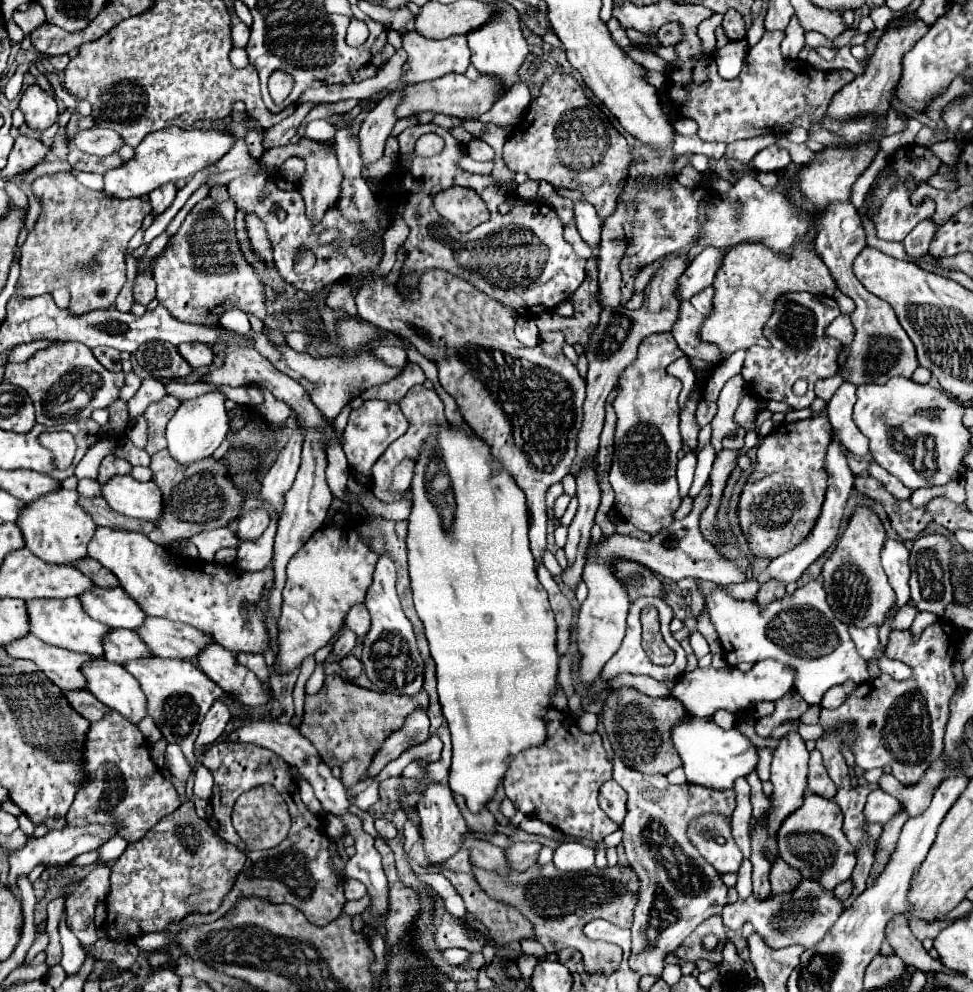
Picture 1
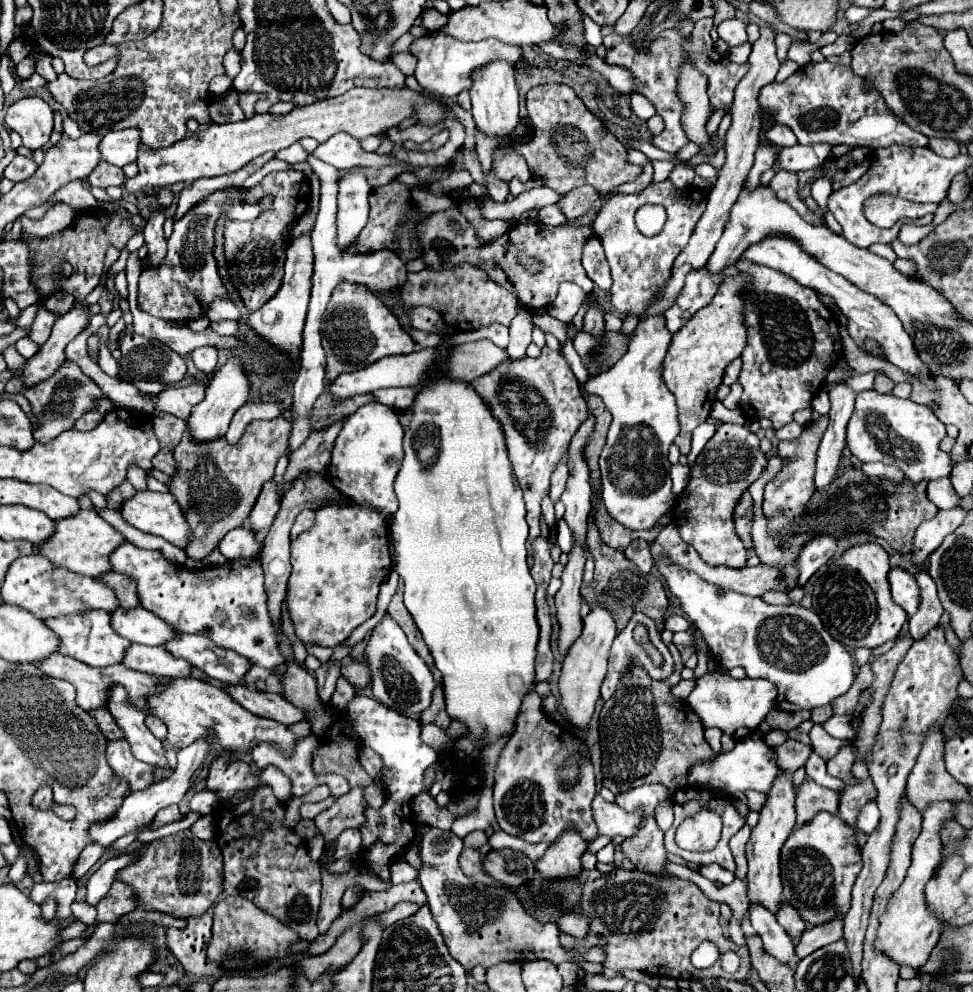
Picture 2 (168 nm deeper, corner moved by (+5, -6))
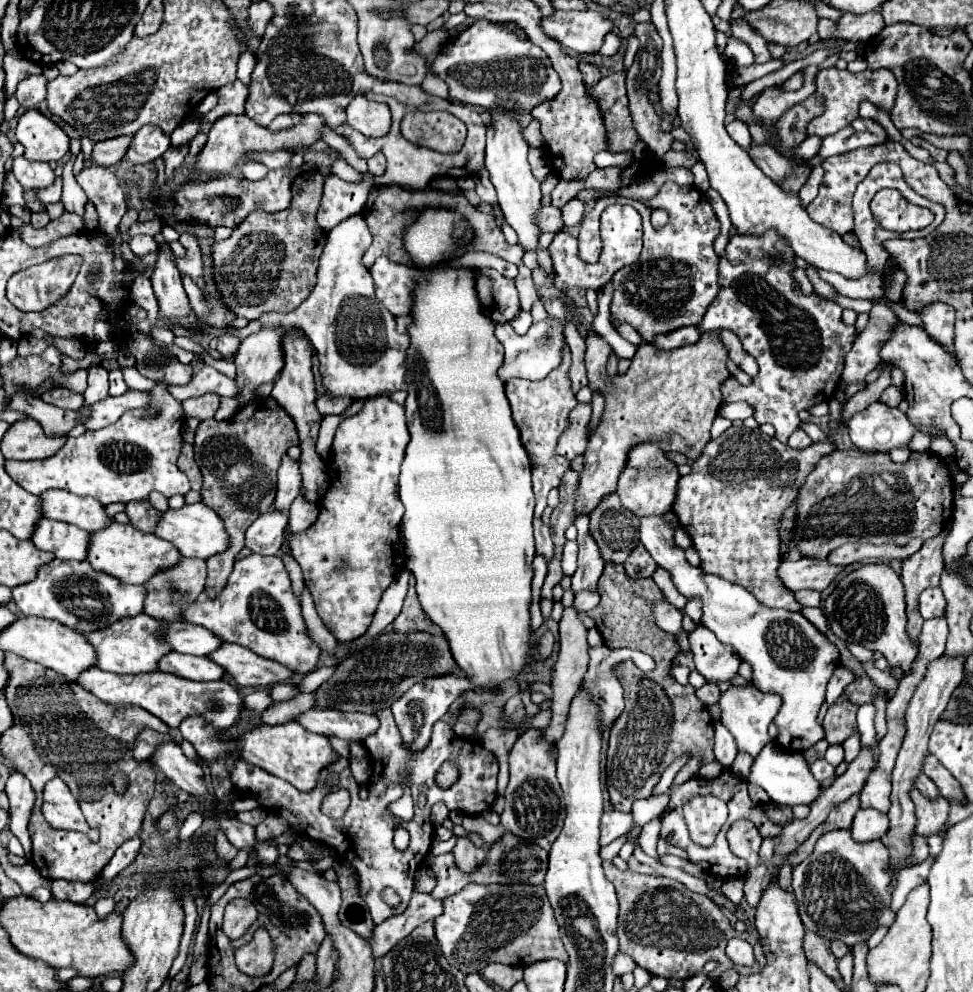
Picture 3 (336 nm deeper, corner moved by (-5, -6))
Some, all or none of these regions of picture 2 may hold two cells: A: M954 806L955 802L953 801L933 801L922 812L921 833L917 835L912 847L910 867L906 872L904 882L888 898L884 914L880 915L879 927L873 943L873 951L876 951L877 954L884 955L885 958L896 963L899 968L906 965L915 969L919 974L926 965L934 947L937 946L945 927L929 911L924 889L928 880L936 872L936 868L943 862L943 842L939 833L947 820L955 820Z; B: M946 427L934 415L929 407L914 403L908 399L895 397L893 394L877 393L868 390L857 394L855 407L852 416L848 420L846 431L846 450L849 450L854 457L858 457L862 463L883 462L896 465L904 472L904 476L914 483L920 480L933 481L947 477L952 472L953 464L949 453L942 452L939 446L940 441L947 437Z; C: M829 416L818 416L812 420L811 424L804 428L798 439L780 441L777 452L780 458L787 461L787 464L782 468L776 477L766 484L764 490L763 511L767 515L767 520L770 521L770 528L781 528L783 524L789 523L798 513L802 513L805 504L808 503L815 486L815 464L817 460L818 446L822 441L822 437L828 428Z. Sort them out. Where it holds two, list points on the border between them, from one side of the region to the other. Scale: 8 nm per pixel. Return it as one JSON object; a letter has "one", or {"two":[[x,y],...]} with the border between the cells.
{"A":"one","B":"one","C":"one"}

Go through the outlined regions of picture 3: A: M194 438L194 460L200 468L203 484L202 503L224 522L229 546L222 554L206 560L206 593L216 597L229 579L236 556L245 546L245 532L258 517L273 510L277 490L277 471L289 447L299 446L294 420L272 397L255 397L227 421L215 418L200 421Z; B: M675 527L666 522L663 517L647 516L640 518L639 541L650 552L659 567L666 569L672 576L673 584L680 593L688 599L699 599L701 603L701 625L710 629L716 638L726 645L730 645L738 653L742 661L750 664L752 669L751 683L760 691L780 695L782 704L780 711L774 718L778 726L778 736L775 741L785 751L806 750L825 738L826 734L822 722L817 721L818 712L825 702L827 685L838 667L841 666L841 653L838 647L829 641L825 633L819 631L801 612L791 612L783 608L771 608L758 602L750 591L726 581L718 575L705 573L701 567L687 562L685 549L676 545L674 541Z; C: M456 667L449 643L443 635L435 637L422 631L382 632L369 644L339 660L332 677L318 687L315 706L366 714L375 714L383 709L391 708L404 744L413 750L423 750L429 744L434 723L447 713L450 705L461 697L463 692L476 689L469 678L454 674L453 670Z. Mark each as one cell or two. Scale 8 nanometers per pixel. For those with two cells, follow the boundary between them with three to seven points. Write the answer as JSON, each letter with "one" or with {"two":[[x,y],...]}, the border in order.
{"A":"one","B":"one","C":{"two":[[452,672],[426,677],[414,683],[391,704],[391,707]]}}

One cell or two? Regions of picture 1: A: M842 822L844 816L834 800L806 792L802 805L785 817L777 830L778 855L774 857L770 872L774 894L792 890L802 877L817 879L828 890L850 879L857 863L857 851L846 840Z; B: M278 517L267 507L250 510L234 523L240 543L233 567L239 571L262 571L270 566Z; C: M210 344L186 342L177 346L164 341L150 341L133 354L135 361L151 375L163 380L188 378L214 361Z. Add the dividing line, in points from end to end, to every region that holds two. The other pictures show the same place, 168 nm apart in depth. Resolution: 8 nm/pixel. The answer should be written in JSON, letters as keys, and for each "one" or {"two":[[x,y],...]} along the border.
{"A":{"two":[[778,854],[785,861],[795,866],[802,876]]},"B":{"two":[[271,516],[269,524],[259,536],[252,541],[240,541]]},"C":{"two":[[177,346],[177,352],[195,371]]}}

